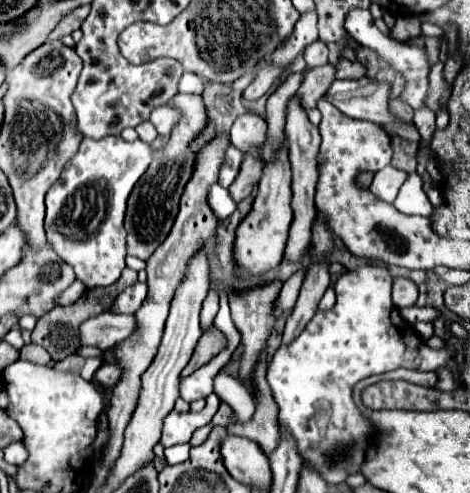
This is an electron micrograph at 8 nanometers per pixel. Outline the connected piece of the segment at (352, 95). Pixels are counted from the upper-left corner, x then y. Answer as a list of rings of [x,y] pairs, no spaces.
[[[363,77],[363,79],[357,79],[357,81],[333,81],[331,89],[327,91],[331,103],[341,111],[345,113],[347,117],[351,119],[365,119],[365,121],[373,121],[373,123],[379,123],[379,125],[389,125],[391,131],[407,141],[415,141],[419,143],[421,135],[417,131],[415,125],[411,123],[405,123],[401,119],[397,119],[391,111],[389,111],[389,93],[391,93],[391,85],[385,83],[385,81],[377,81],[377,79],[371,79],[371,77]]]

